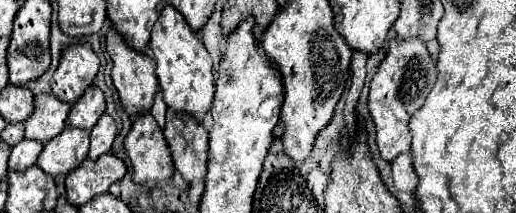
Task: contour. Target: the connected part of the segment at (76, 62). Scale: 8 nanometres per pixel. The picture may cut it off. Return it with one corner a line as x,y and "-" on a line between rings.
88,43
70,45
62,51
60,65
52,75
52,95
64,103
74,105
82,93
92,85
98,73
100,59

